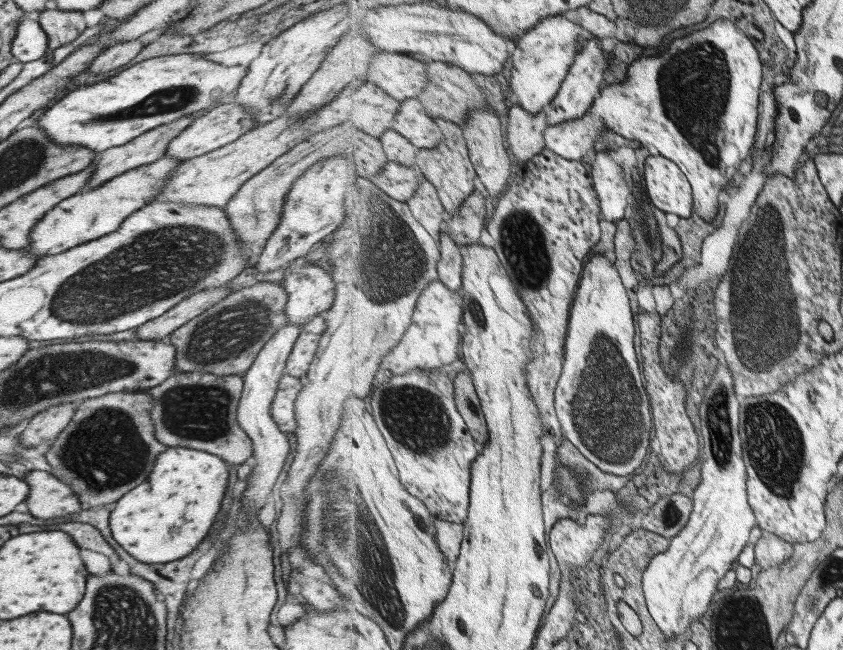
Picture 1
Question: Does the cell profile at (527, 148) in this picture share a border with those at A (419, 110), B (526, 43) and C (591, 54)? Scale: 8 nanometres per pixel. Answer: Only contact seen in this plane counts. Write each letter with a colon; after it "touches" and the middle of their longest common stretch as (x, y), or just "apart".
A: apart
B: touches (529, 111)
C: touches (547, 117)

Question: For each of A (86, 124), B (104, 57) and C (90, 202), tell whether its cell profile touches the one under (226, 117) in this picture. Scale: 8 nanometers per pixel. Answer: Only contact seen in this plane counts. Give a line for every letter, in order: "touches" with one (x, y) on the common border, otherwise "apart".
A: touches (211, 107)
B: apart
C: touches (174, 158)

